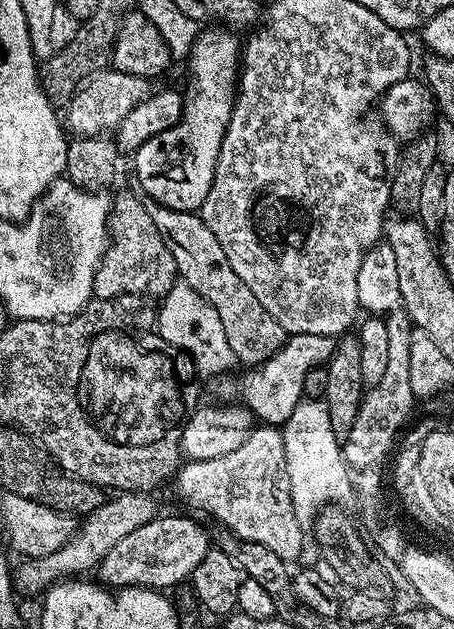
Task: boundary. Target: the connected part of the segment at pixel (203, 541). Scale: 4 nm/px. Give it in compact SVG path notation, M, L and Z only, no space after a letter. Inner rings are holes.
M159 515L155 520L137 527L137 531L129 531L121 543L117 543L104 555L97 566L98 580L104 586L116 590L150 587L163 591L168 588L166 585L175 585L178 581L184 582L190 578L208 548L206 535L189 518Z

